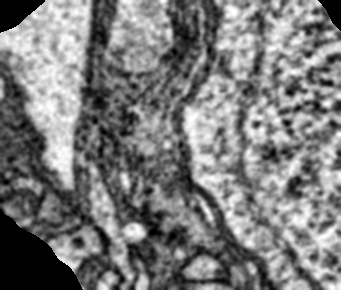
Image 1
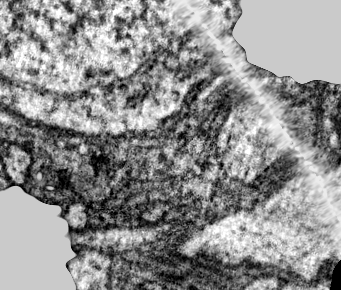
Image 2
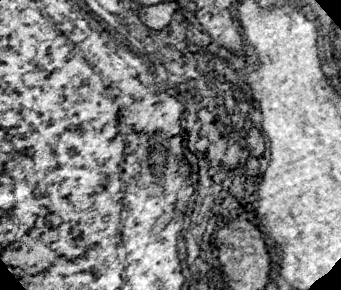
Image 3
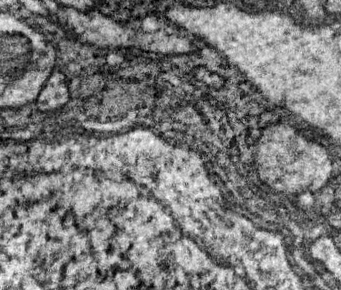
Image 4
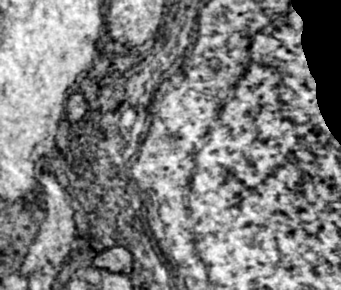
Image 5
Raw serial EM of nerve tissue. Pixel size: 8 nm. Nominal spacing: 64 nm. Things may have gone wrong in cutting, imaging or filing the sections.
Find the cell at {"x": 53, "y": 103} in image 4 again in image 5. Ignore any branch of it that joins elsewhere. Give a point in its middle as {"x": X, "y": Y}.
{"x": 120, "y": 259}

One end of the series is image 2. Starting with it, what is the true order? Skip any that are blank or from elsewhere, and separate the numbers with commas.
2, 1, 4, 5, 3

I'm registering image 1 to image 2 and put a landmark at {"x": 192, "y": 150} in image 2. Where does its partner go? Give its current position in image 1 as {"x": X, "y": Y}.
{"x": 152, "y": 99}

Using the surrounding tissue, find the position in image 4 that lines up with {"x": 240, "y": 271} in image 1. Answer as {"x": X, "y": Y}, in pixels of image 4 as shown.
{"x": 31, "y": 126}

